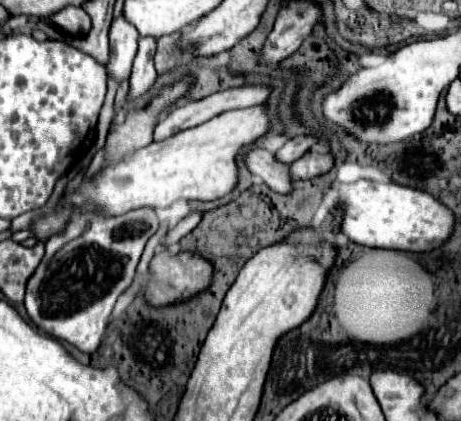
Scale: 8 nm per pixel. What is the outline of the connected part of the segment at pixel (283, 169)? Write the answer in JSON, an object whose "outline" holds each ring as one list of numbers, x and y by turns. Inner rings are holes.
{"outline":[[252,149,246,155,246,165,248,169,262,177,262,181,276,193,280,195,290,195,292,191,292,177,290,177,290,165,280,163,274,153,264,151,264,149]]}

